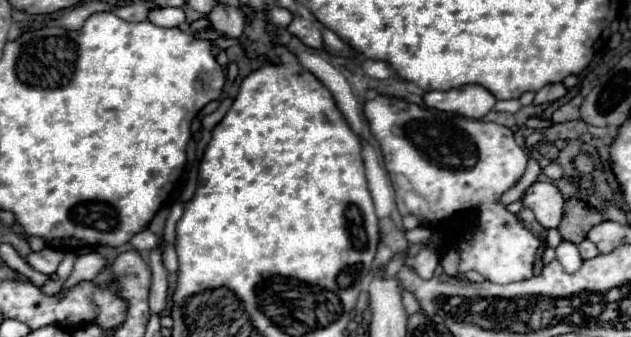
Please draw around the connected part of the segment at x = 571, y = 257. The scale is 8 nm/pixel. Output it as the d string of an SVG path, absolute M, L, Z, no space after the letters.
M563 242L563 244L559 244L559 246L555 248L555 252L557 252L557 260L561 262L561 266L563 266L569 274L573 274L573 272L579 270L579 266L581 266L583 260L581 260L575 244Z

